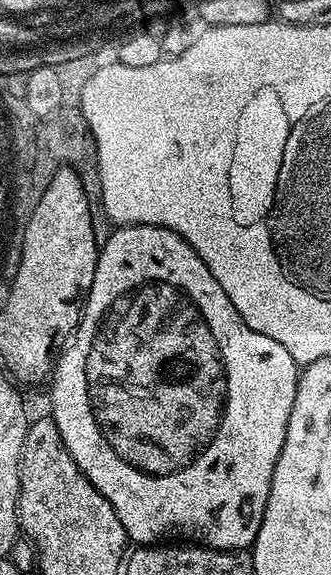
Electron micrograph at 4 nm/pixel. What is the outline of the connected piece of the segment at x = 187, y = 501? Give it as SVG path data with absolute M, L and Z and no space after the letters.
M129 224L116 227L109 238L109 242L99 249L97 270L93 274L93 286L89 290L84 303L83 314L79 318L79 327L76 328L74 336L71 337L66 347L58 353L57 359L53 364L53 375L49 380L49 385L51 384L51 409L49 409L49 415L54 420L61 438L73 458L73 462L77 462L77 466L89 478L89 482L93 482L93 486L97 486L97 490L107 499L109 506L113 506L113 510L117 510L117 518L121 518L121 526L125 526L128 541L134 542L139 546L155 546L160 542L166 541L163 539L174 528L183 528L183 536L187 539L184 541L194 542L204 548L220 548L226 552L237 552L250 549L261 530L265 506L269 502L273 470L277 466L277 458L281 458L281 446L285 446L287 423L289 422L289 414L297 394L300 371L300 365L296 364L293 354L289 354L289 350L285 350L285 346L281 346L281 342L273 342L273 338L265 338L265 334L257 334L257 330L253 330L244 322L241 314L237 314L237 306L233 306L233 302L229 302L229 294L225 294L225 290L221 290L221 282L217 282L217 278L213 278L213 274L209 274L209 266L205 266L205 262L201 262L201 258L195 253L193 246L189 246L189 242L185 242L177 233L168 228L153 226L152 224Z

